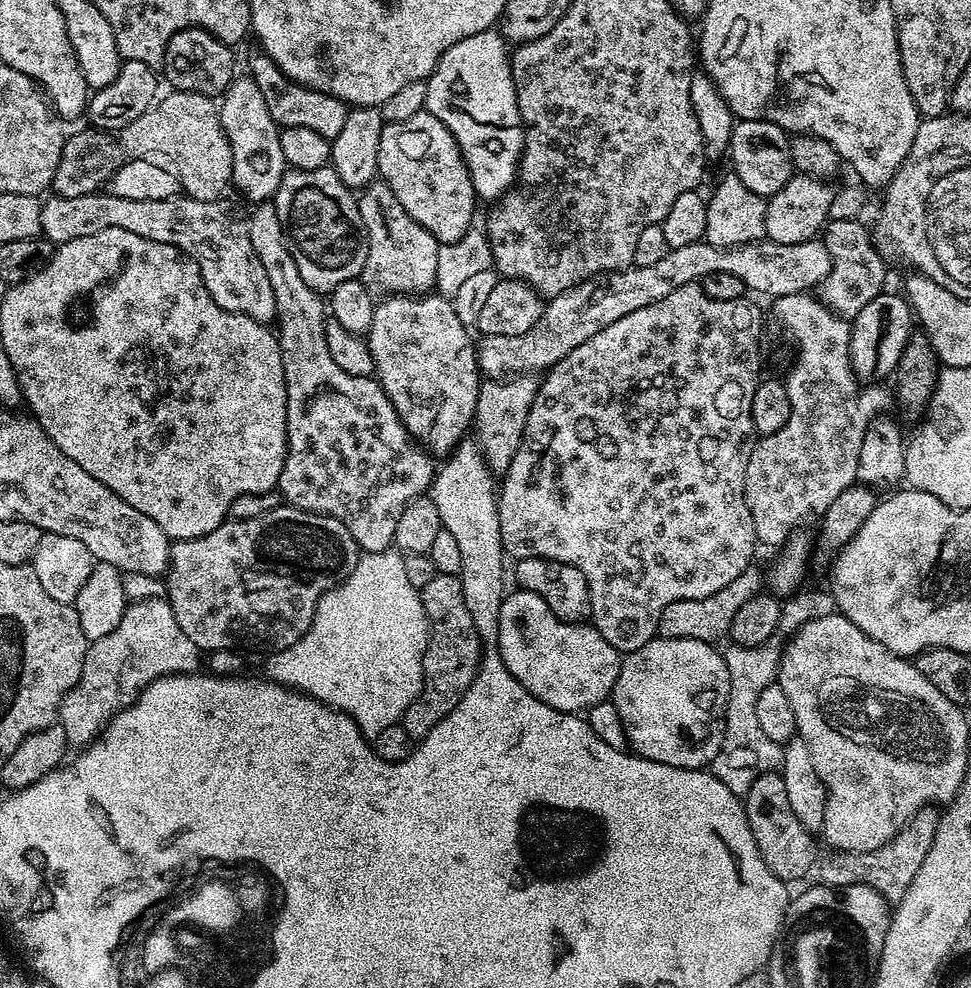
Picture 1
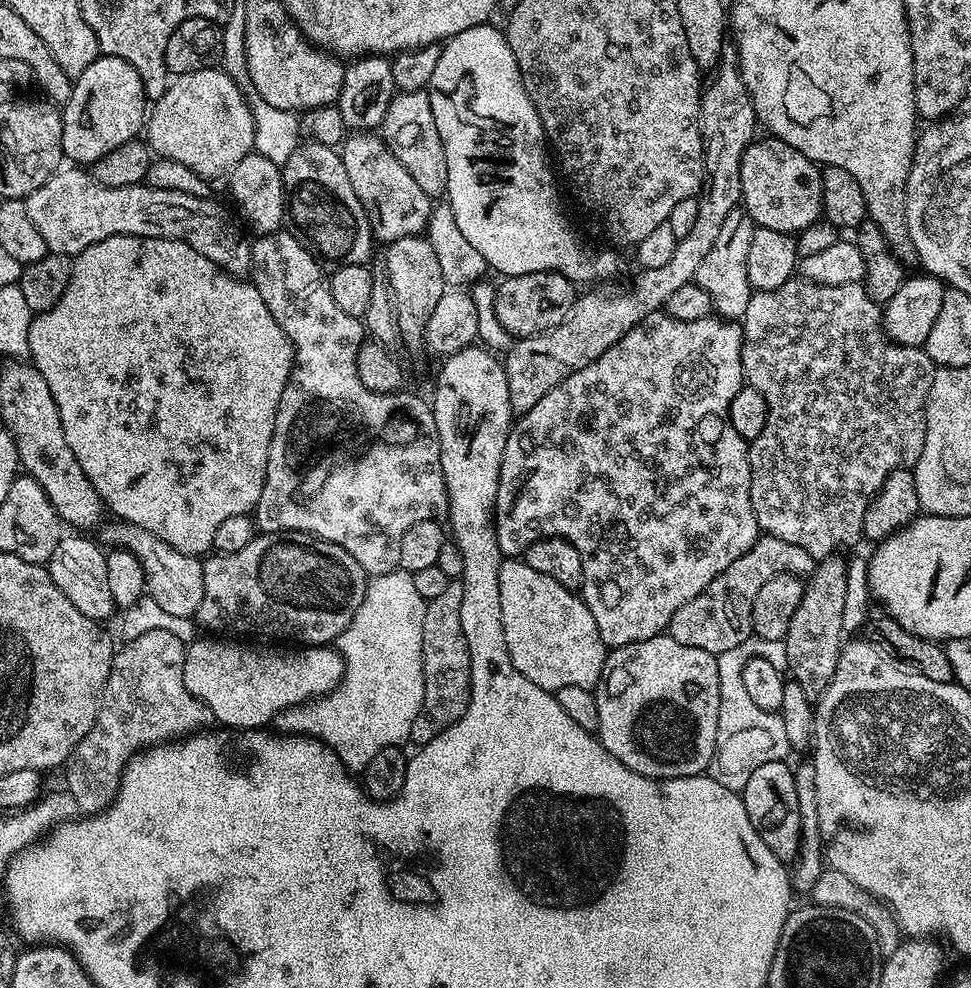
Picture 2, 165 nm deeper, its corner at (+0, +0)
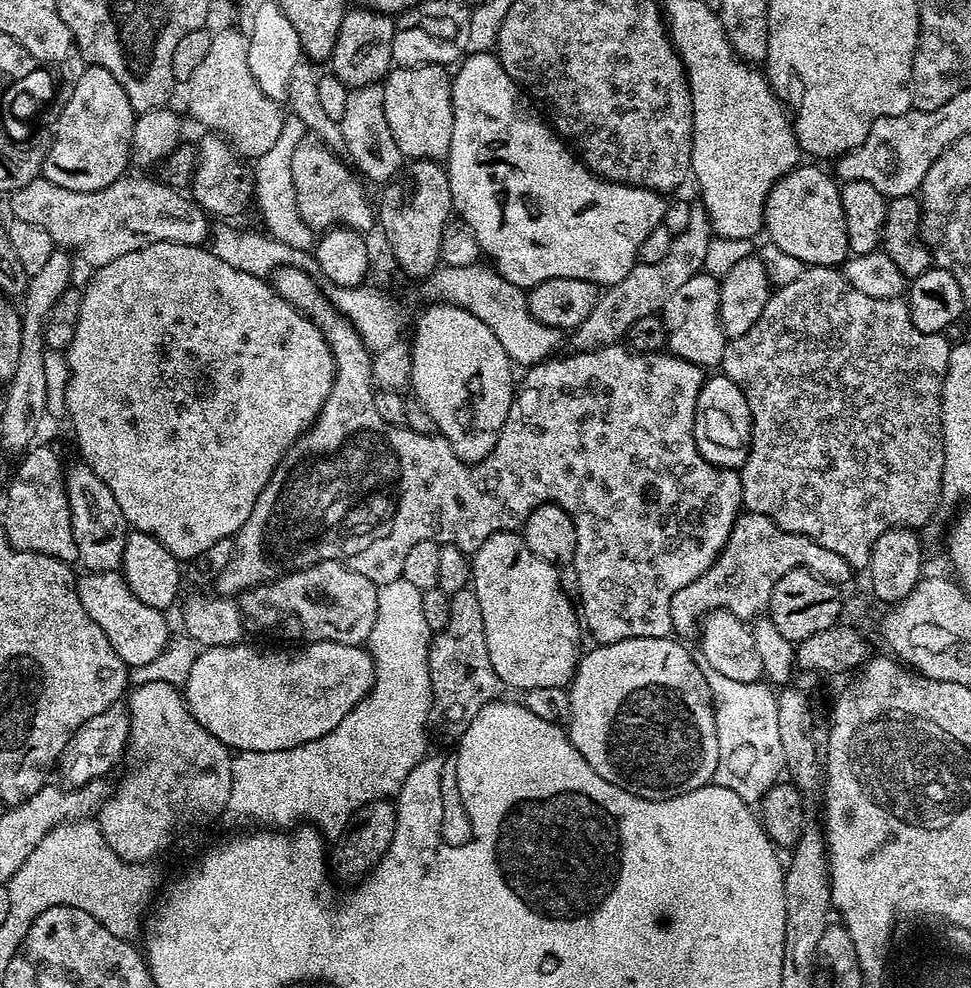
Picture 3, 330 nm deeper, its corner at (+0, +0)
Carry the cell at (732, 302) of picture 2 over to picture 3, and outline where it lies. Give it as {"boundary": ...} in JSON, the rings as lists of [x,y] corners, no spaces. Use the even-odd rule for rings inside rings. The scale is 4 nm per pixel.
{"boundary":[[[707,272],[693,275],[685,285],[667,299],[660,317],[667,328],[667,349],[683,360],[694,362],[703,368],[719,367],[725,356],[728,337],[720,322],[720,283]]]}

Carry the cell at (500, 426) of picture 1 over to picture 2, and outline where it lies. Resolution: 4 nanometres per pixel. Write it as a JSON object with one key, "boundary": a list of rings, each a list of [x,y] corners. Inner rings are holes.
{"boundary":[[[725,47],[724,55],[711,76],[712,81],[709,84],[707,81],[700,93],[700,133],[704,143],[705,182],[698,196],[698,219],[694,221],[690,234],[686,234],[686,238],[677,240],[674,255],[670,258],[670,262],[666,262],[666,266],[643,269],[639,273],[641,276],[634,277],[632,285],[622,289],[621,292],[588,292],[585,296],[584,293],[577,295],[570,314],[566,314],[562,323],[533,336],[521,336],[513,343],[502,360],[506,374],[506,390],[510,392],[510,406],[513,413],[526,413],[536,403],[542,402],[542,398],[546,398],[546,394],[550,394],[554,386],[570,378],[570,374],[582,370],[582,366],[590,366],[590,362],[602,358],[602,354],[606,354],[606,350],[610,350],[614,342],[621,340],[630,329],[638,326],[650,313],[661,311],[666,298],[670,298],[670,293],[681,286],[693,283],[695,271],[701,265],[702,258],[706,257],[710,248],[714,246],[714,242],[717,241],[726,216],[736,210],[741,203],[742,154],[757,135],[758,121],[754,114],[754,106],[750,102],[750,94],[746,90],[746,82],[742,82],[740,77],[740,65],[736,58],[735,47]]]}

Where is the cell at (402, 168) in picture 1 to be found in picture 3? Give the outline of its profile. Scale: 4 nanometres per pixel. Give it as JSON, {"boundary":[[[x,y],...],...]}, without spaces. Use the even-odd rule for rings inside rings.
{"boundary":[[[443,64],[397,67],[384,77],[382,87],[386,122],[390,122],[390,134],[394,134],[394,142],[398,142],[401,157],[409,161],[443,161],[450,150],[450,138],[454,130],[449,69]]]}

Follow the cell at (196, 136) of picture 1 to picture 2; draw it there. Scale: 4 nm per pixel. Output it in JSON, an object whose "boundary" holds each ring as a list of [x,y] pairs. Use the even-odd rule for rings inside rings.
{"boundary":[[[223,67],[203,68],[176,76],[169,83],[166,94],[155,101],[153,110],[146,120],[146,143],[157,157],[174,162],[182,162],[182,166],[190,166],[194,174],[203,176],[209,182],[215,182],[219,176],[227,177],[232,173],[242,158],[251,153],[255,146],[255,122],[252,117],[251,103],[246,99],[246,92],[234,82],[234,78]]]}

